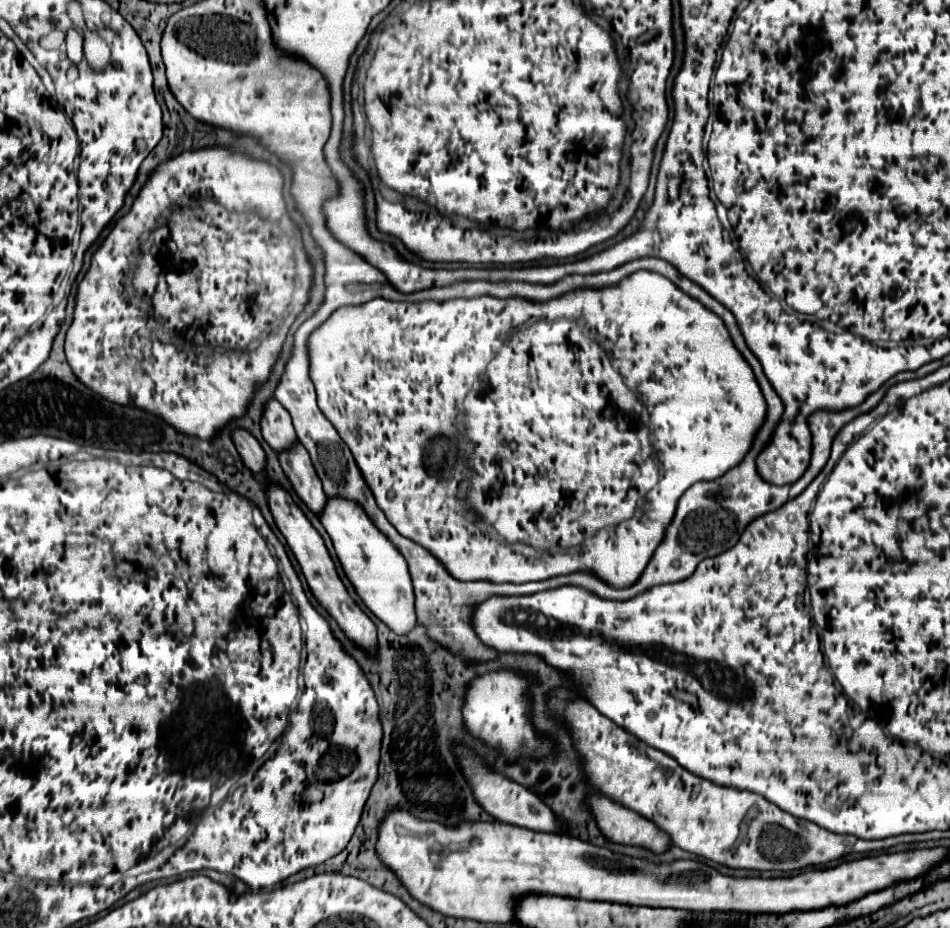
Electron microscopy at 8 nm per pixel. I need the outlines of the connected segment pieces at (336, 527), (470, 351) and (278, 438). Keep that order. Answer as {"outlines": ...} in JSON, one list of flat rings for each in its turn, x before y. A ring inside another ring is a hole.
{"outlines":[[[328,497,320,513,320,521,334,543,336,555,342,563,348,581,354,585,364,605,392,631,396,633,410,631,416,625,414,587,408,563,404,555,398,551,398,547,374,527,372,519,356,501,348,501,344,497]],[[638,271,638,273,634,273,632,277,626,277,624,281,620,281,616,287,606,287,606,289,582,289,582,291,568,293,568,295,564,295,564,297,560,297,560,299,548,301,548,303,544,303,544,305,540,305,540,303,530,303,530,301,524,301,524,299,496,299,496,297,452,299,452,301,444,301,444,303,392,303,392,301,386,301,386,299,372,299,372,301,364,303,364,305,350,305,350,307,340,307,340,309,336,309,336,311,310,335,310,339,308,339,308,355,310,355,310,379,312,379,312,383,314,383,314,387,316,387,316,393,318,393,318,407,320,407,320,411,326,415,326,419,336,427,336,431,340,433,340,437,344,439,344,443,350,447,350,451,352,451,352,455,354,455,354,459,356,459,356,463,358,463,358,467,360,467,360,471,362,471,366,483,370,485,370,489,372,489,372,493,374,493,374,497,376,497,378,507,386,513,388,521,390,521,404,537,408,537,408,539,416,541,418,545,426,547,428,551,432,551,432,555,436,555,436,557,446,565,446,569,450,571,450,575,456,577,456,579,460,579,460,581,488,579,488,581,496,581,496,583,502,583,502,581,526,583,526,581,542,581,542,579,548,579,548,577,554,577,554,575,564,575,564,573,572,573,572,571,590,569,590,571,594,571,598,577,602,577,604,581,608,581,608,583,614,585,614,587,628,587,628,585,632,585,632,583,640,577,640,573,642,573,644,567,648,565,648,559,652,557,654,549,658,547,660,539,664,537,664,527,670,523,680,495,682,495,690,485,694,485,696,481,702,481,702,479,716,479,716,477,724,475,728,469,732,469,736,463,740,463,740,459,744,457,744,451,748,451,748,443,752,443,752,435,756,435,760,423,764,421,764,397,762,397,762,393,760,393,760,387,758,387,758,383,756,383,756,379,754,379,754,375,752,375,752,369,748,367,748,363,744,363,744,357,736,351,736,347,732,347,732,339,730,339,730,335,728,335,724,323,720,321,720,317,714,315,712,311,708,311,702,303,698,303,696,299,692,299,692,297,686,295,684,291,680,291,670,279,666,279,666,277,658,275,658,273,648,273,648,271],[580,317,586,321,590,333,596,333,596,341,582,335,582,329,576,325,576,321,578,321],[560,321,572,321,572,323,574,323,574,329,570,331,570,335,566,335,566,329,564,329,564,333,560,331,560,327,562,327],[474,385,479,385,480,390,483,388,482,393,478,393,478,395,468,395,468,399,465,399,467,393,472,391],[460,409,464,409,464,411,468,413,466,435,468,435,468,439,470,439,472,445,474,445,474,455,470,457,470,461,472,461,472,473,474,473,474,477,472,477,474,489,472,489,466,497,464,497,464,495,458,497,458,493,460,493,463,481,469,479,471,473,469,471,463,472,463,479,452,478,454,477,454,464,457,463,454,461,454,456,457,453,457,446,453,446,453,450,447,450,447,459,444,457,444,453,442,453,442,455,436,455,436,453,432,451,432,447,426,447,426,443,428,443,432,437,436,437,436,435,444,435,451,438,451,433,457,432,456,426,463,419,463,416,461,416,460,419],[664,475,668,475,668,485,662,485,662,477,664,477],[480,517,484,517,488,523,492,523,492,525,496,527,496,533,498,533,500,537,494,539,494,535,490,535,490,533,480,525],[638,517,640,517,640,531,628,531,628,537,604,537,604,533,600,531,600,529,604,529,604,527,612,529,612,527,616,527,616,525,618,525,620,521,624,521,624,519,634,519,634,521,636,521],[590,537,596,537,596,539,594,539,594,547,590,547,590,553,586,553,586,549,582,547,582,543,584,543,586,539,590,539],[512,541,524,541,524,543,528,543,528,545,534,545,534,547,538,547,538,549,544,549,544,553,540,553,540,555,536,555,536,557,526,557,526,555,522,555,522,553,518,553,518,551,514,551,514,549,510,547]],[[274,397,268,399,268,403,264,405,260,427,262,427,262,437,274,451,290,447,296,441,292,419,288,411,284,411,284,407]]]}

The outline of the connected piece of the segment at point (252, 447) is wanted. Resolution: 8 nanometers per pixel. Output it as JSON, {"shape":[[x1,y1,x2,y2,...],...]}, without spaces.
{"shape":[[236,427,236,429,232,431,232,441,234,441,234,445,236,445,236,449,238,449,244,465,246,465,248,469,252,469,254,475,264,473,266,455,264,455,260,443,258,443,246,429,242,429,242,427]]}

